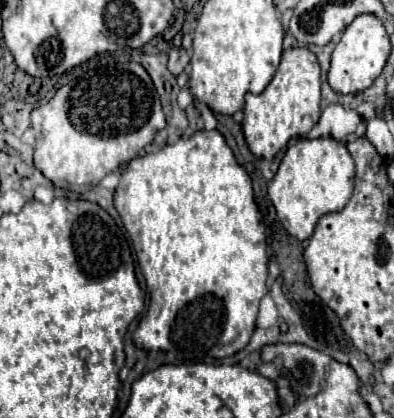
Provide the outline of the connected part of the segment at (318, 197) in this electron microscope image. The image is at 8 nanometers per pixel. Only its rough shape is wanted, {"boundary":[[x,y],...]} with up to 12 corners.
{"boundary":[[334,138],[288,144],[268,196],[306,240],[348,204],[354,160]]}

